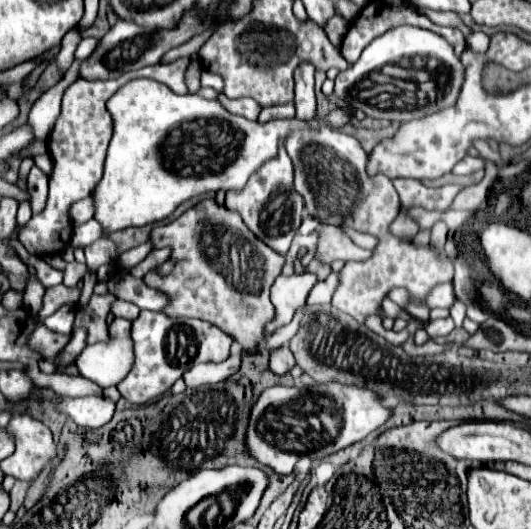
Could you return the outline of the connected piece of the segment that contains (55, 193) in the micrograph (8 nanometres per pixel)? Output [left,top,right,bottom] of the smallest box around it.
[19,57,191,256]

